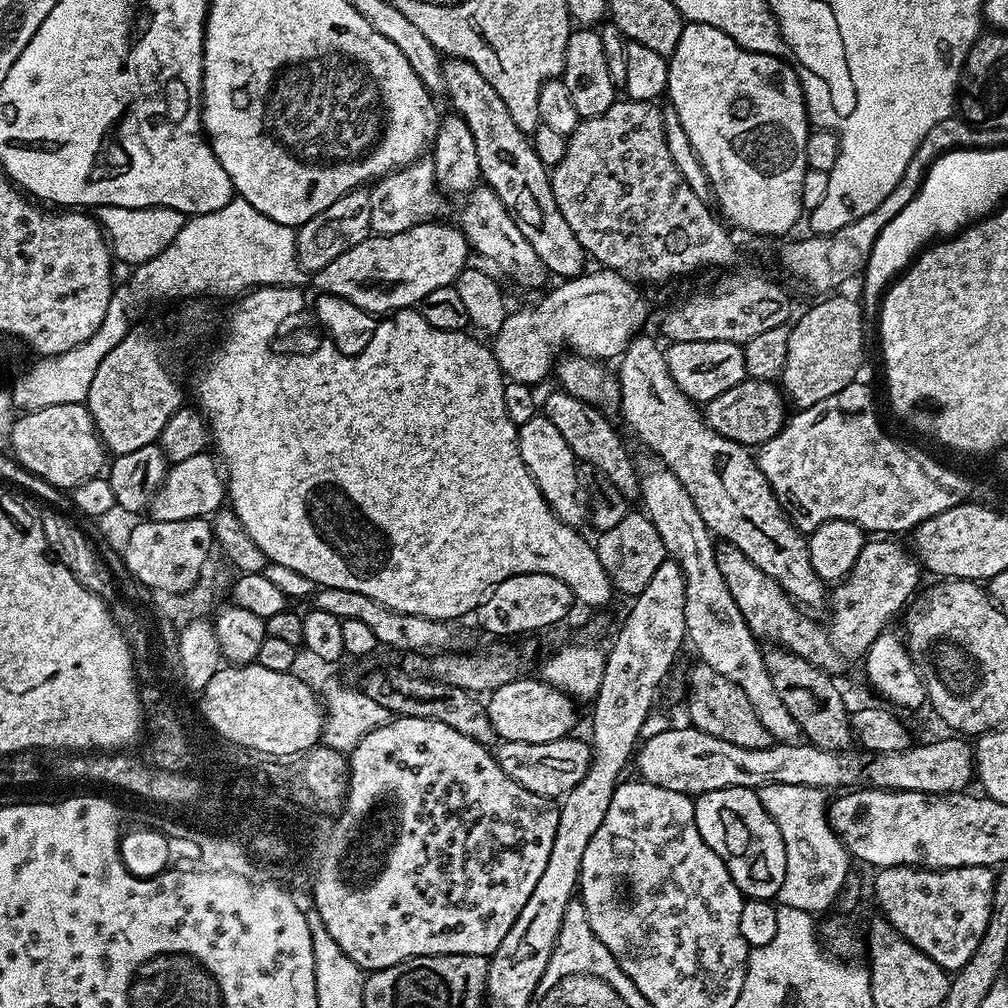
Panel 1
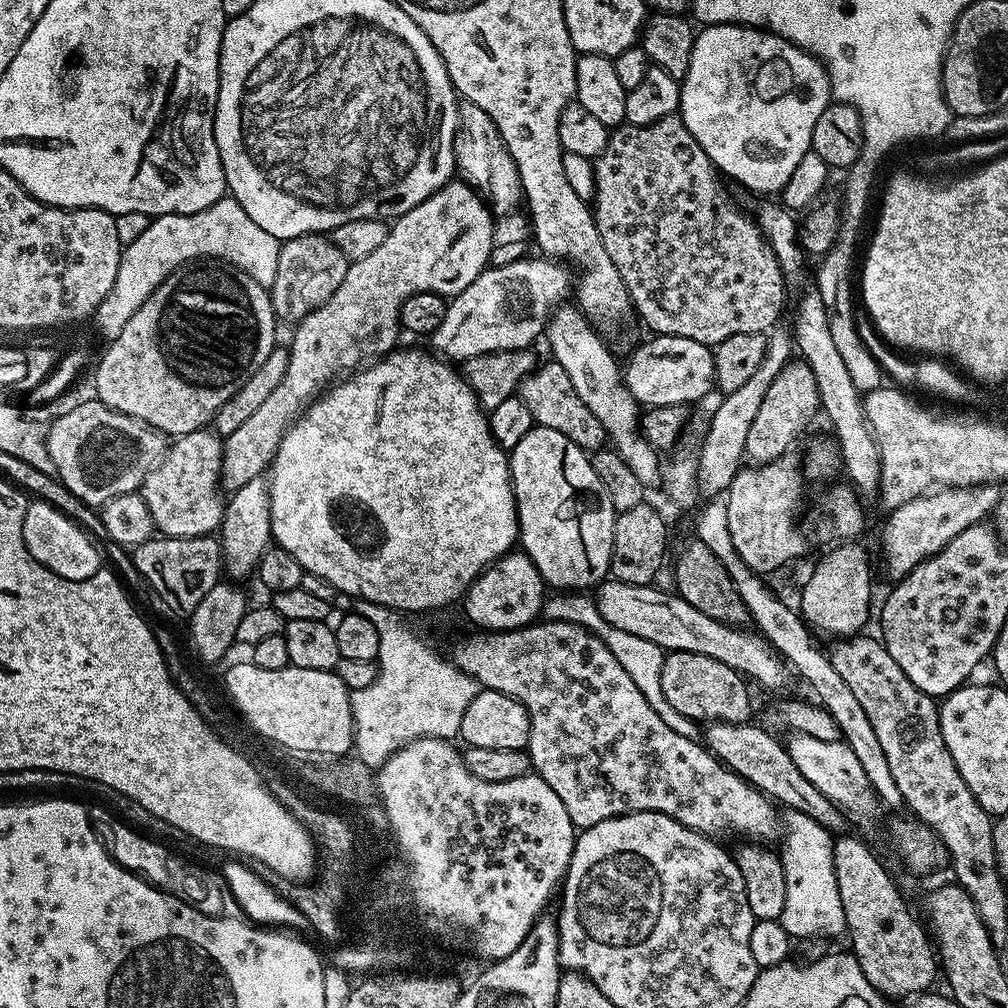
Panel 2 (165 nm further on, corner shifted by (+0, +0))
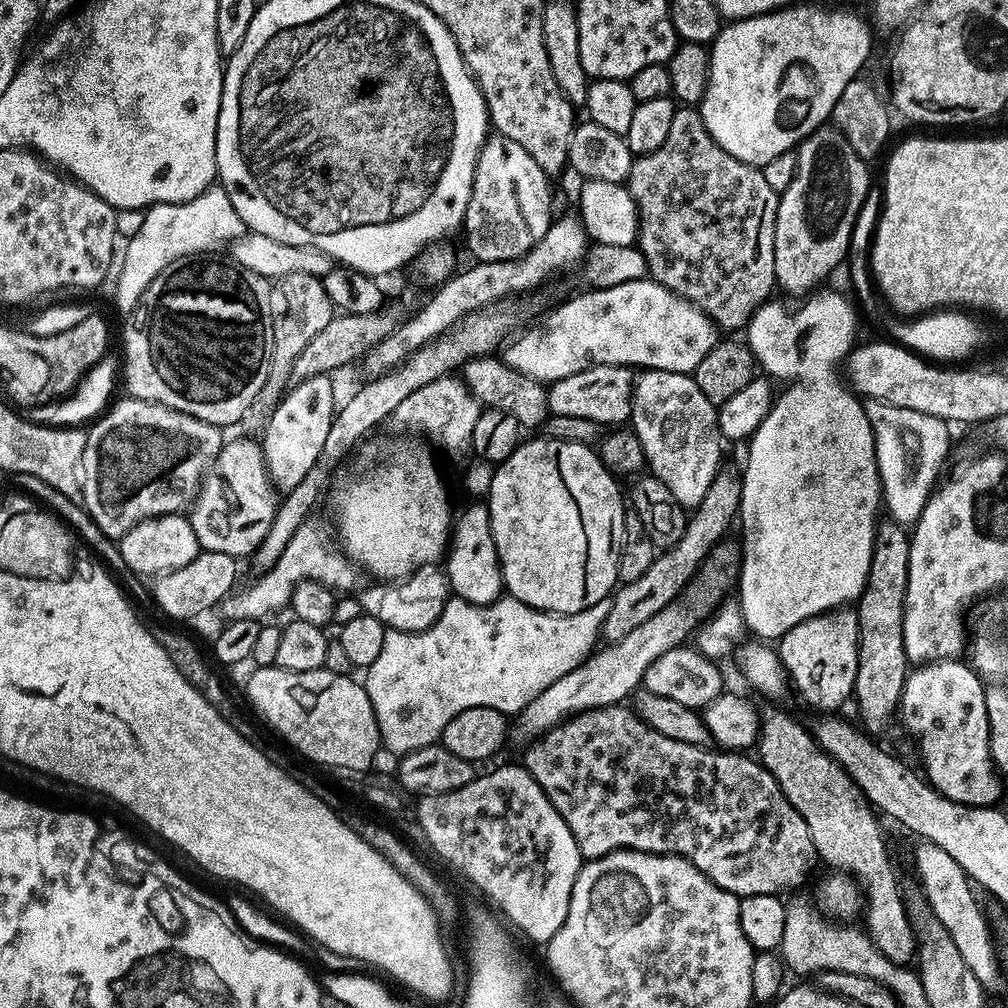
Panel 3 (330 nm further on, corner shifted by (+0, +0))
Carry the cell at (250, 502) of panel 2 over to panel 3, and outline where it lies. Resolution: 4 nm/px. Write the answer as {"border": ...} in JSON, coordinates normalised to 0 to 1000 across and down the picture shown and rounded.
{"border":[[[328,372],[309,373],[293,380],[270,408],[270,414],[261,422],[262,457],[266,463],[266,472],[279,489],[292,486],[304,470],[308,470],[308,462],[315,458],[315,450],[319,450],[319,442],[323,438],[323,431],[327,431],[329,416],[333,414],[335,396],[329,390]]]}

